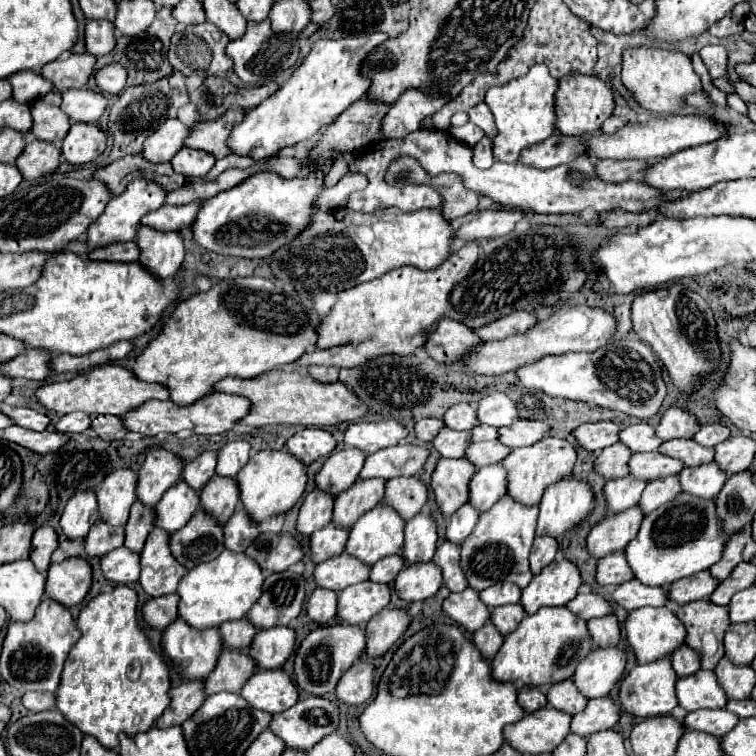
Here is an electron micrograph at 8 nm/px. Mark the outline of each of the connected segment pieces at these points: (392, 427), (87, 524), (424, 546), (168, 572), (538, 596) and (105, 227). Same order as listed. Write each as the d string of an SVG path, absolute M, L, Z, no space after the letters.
M394 420L382 422L354 422L346 428L344 444L360 448L366 454L374 454L386 446L396 446L408 436L404 424Z
M78 492L74 494L60 518L62 532L70 540L84 540L86 532L98 520L98 500L96 492Z
M426 512L416 514L412 520L406 522L406 540L402 548L406 564L430 562L434 556L436 542L438 542L438 528L434 516Z
M154 528L142 550L142 574L140 584L150 596L172 594L178 588L180 578L188 572L170 552L170 534L162 528Z
M558 560L548 564L532 582L522 590L522 606L528 614L534 614L542 606L568 604L582 584L580 570L570 560Z
M132 180L126 188L126 192L122 192L120 196L114 196L110 200L110 204L106 204L106 210L102 212L102 216L90 224L88 228L88 236L86 236L86 242L88 242L88 248L94 250L94 248L100 248L100 246L106 246L106 244L116 244L116 242L128 242L128 240L134 240L136 236L136 228L140 224L140 218L146 214L146 212L154 212L158 210L166 200L166 192L154 184L154 182L146 182L146 180Z

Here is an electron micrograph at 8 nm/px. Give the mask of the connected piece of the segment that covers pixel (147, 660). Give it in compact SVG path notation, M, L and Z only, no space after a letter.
M116 586L110 594L98 594L92 598L78 616L78 630L82 632L76 646L70 650L64 664L62 680L56 692L56 708L78 726L84 734L98 738L104 748L118 748L118 734L126 732L134 736L136 732L146 732L162 716L170 704L170 672L164 656L158 654L146 632L138 622L138 594L130 586Z

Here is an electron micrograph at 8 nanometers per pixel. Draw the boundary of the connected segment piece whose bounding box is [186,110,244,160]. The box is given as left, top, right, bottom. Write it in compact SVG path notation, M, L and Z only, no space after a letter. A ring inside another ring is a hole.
M228 110L218 120L198 122L190 130L190 136L186 138L186 146L194 148L194 150L204 150L208 154L214 154L218 160L228 156L230 150L226 146L226 138L232 132L234 124L238 124L242 120L242 116L244 116L242 110Z

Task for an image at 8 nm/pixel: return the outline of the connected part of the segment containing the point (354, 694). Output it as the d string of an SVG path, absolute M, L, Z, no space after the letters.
M354 662L352 668L340 678L336 686L336 696L352 706L366 702L374 692L374 664L372 662Z

